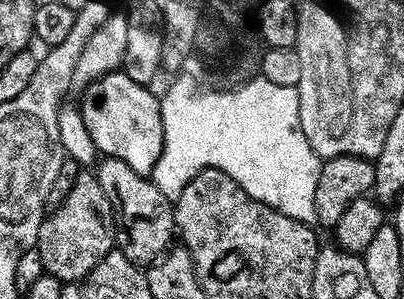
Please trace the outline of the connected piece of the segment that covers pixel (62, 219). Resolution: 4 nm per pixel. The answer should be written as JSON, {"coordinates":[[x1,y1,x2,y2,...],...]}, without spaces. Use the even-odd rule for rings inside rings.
{"coordinates":[[78,171,75,186,71,186,67,198,45,218,44,228,37,236,35,251,39,258,43,258,46,273,62,282,81,282,93,273,95,266,107,258,109,252,118,247,117,234,119,220,115,215,115,204,103,191,96,193,97,200,101,203,101,212,93,201,95,188,88,171]]}

